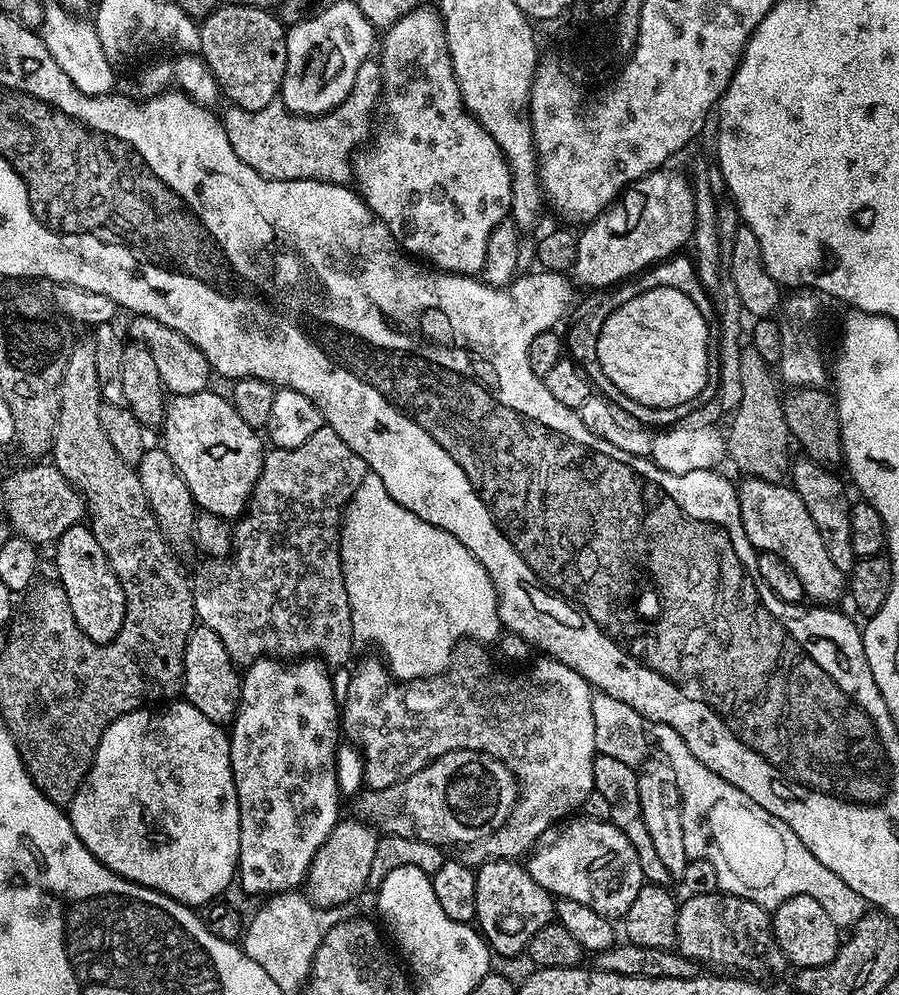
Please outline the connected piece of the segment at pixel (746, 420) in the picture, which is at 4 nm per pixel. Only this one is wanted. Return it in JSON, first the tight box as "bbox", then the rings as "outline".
{"bbox":[726,346,790,484],"outline":[[[751,346],[745,347],[741,351],[740,362],[742,364],[742,402],[738,402],[736,411],[731,413],[732,425],[726,428],[727,459],[733,460],[744,471],[745,477],[775,484],[785,483],[789,479],[788,444],[790,445],[790,433],[784,417],[782,392],[781,389],[776,389],[777,377],[770,365],[763,360],[762,355]]]}

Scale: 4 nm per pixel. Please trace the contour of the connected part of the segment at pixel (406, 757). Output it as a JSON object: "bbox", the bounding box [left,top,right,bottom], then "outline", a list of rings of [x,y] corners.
{"bbox":[342,638,598,862],"outline":[[[465,638],[460,641],[457,648],[453,652],[452,663],[448,670],[447,682],[433,688],[433,690],[420,690],[420,701],[412,699],[412,691],[414,690],[412,680],[397,680],[392,675],[391,669],[388,668],[387,663],[379,655],[368,656],[356,668],[356,673],[350,676],[347,681],[346,689],[348,693],[342,696],[342,732],[346,737],[349,745],[355,746],[360,758],[364,762],[364,784],[367,787],[376,788],[375,790],[383,790],[394,786],[399,780],[410,778],[410,774],[418,774],[418,770],[424,772],[424,768],[432,768],[432,764],[436,764],[436,768],[440,768],[440,772],[444,772],[444,768],[448,768],[448,756],[452,752],[472,752],[472,756],[479,756],[481,753],[488,753],[492,757],[497,758],[504,773],[509,775],[511,782],[512,794],[510,792],[489,794],[484,799],[484,804],[488,804],[488,816],[492,816],[492,812],[496,812],[496,830],[494,830],[486,839],[475,840],[469,844],[463,845],[462,852],[464,852],[463,859],[476,860],[475,862],[483,861],[485,858],[514,858],[518,855],[517,848],[508,846],[508,836],[520,836],[524,832],[524,808],[540,808],[543,804],[550,802],[566,802],[568,809],[576,810],[583,809],[584,802],[591,799],[591,795],[595,792],[593,786],[593,778],[591,776],[593,760],[598,754],[598,741],[594,738],[594,716],[592,714],[592,706],[589,703],[576,706],[576,698],[578,696],[578,687],[582,688],[584,679],[577,671],[570,669],[560,660],[556,660],[549,656],[541,656],[536,659],[529,672],[528,682],[517,686],[517,692],[512,692],[508,686],[492,686],[492,664],[487,652],[484,650],[485,645],[479,641]]]}

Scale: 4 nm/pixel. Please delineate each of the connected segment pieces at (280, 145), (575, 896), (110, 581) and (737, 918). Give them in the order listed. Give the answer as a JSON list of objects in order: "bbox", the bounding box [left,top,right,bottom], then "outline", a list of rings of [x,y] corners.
[{"bbox":[222,100,300,180],"outline":[[[277,100],[256,111],[242,110],[233,104],[226,107],[222,123],[234,152],[242,162],[270,180],[300,180],[300,126],[296,126],[296,120],[292,120],[292,113],[283,101]]]},{"bbox":[526,820,644,918],"outline":[[[565,820],[557,826],[546,829],[543,838],[535,842],[533,850],[526,862],[526,869],[542,888],[555,897],[581,902],[592,907],[597,916],[609,918],[623,918],[632,902],[639,899],[641,888],[644,887],[641,867],[630,840],[611,821],[590,820]]]},{"bbox":[54,522,126,644],"outline":[[[79,522],[62,534],[54,544],[54,550],[57,572],[55,575],[64,588],[70,614],[74,614],[78,630],[82,630],[82,634],[86,634],[86,638],[90,638],[95,644],[109,644],[118,634],[118,630],[122,630],[126,598],[124,585],[118,582],[102,546],[98,546],[98,538],[94,538],[87,523]]]},{"bbox":[676,890,786,978],"outline":[[[717,890],[712,893],[689,895],[680,900],[676,910],[677,953],[713,964],[728,974],[747,974],[752,978],[764,978],[767,972],[780,972],[786,961],[772,933],[772,917],[769,909],[735,896],[732,890]]]}]

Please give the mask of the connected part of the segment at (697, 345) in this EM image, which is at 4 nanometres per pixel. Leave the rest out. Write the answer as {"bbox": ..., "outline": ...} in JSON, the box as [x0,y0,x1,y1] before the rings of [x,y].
{"bbox":[599,287,710,409],"outline":[[[656,287],[624,303],[607,316],[599,334],[602,370],[618,388],[640,394],[650,407],[664,409],[699,399],[710,382],[710,332],[701,311],[686,293],[668,287]]]}

